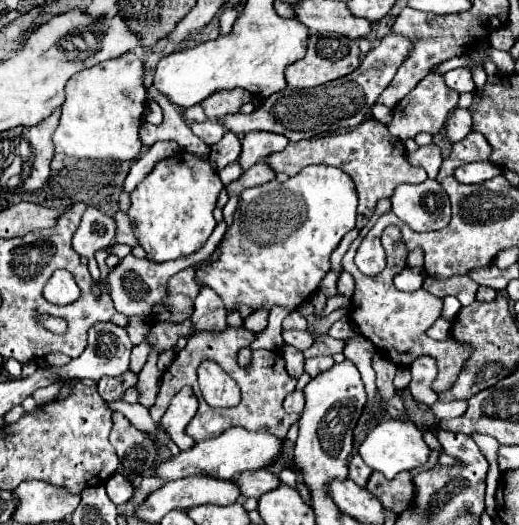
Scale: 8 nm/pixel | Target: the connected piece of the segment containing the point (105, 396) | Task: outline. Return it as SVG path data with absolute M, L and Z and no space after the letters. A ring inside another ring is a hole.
M126 372L124 376L118 376L118 378L108 378L104 376L100 382L98 382L98 394L102 396L102 400L106 402L114 402L114 400L122 400L124 392L134 386L138 380L138 376L134 372Z

